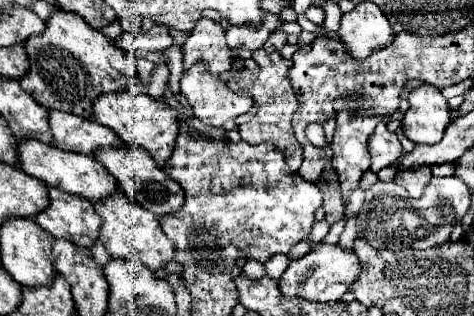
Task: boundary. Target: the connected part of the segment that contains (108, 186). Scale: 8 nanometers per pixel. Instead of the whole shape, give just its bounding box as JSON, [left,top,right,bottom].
[16,138,118,202]

